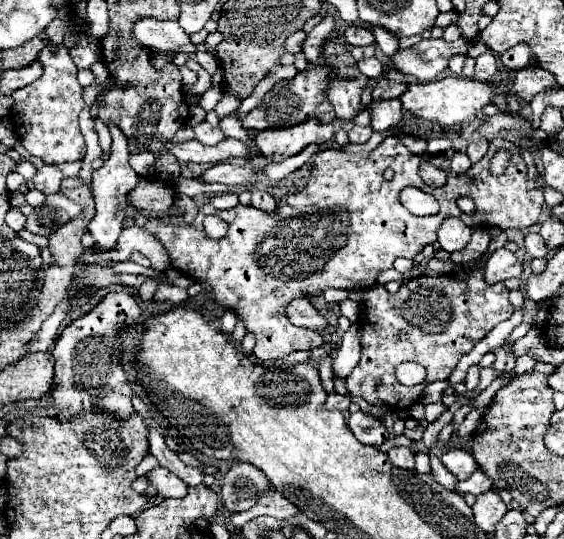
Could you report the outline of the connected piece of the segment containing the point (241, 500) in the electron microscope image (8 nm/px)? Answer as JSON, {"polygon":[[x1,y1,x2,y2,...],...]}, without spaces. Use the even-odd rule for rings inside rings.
{"polygon":[[236,463,226,473,226,485,222,485,220,491,222,503,230,513,248,511,268,487,270,481,260,469,250,463]]}

